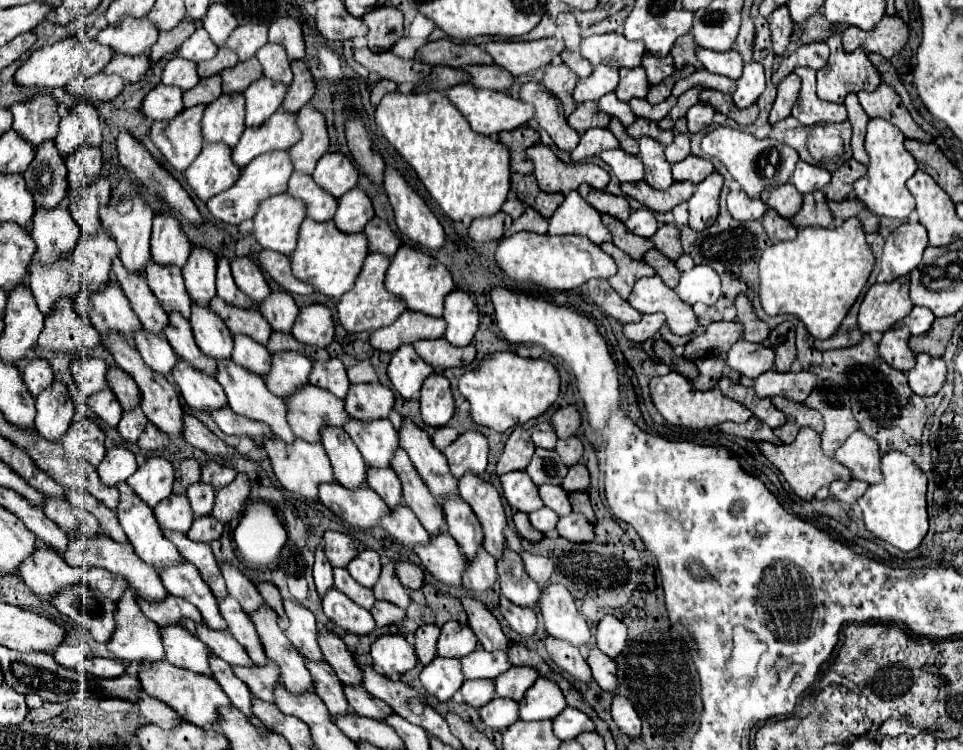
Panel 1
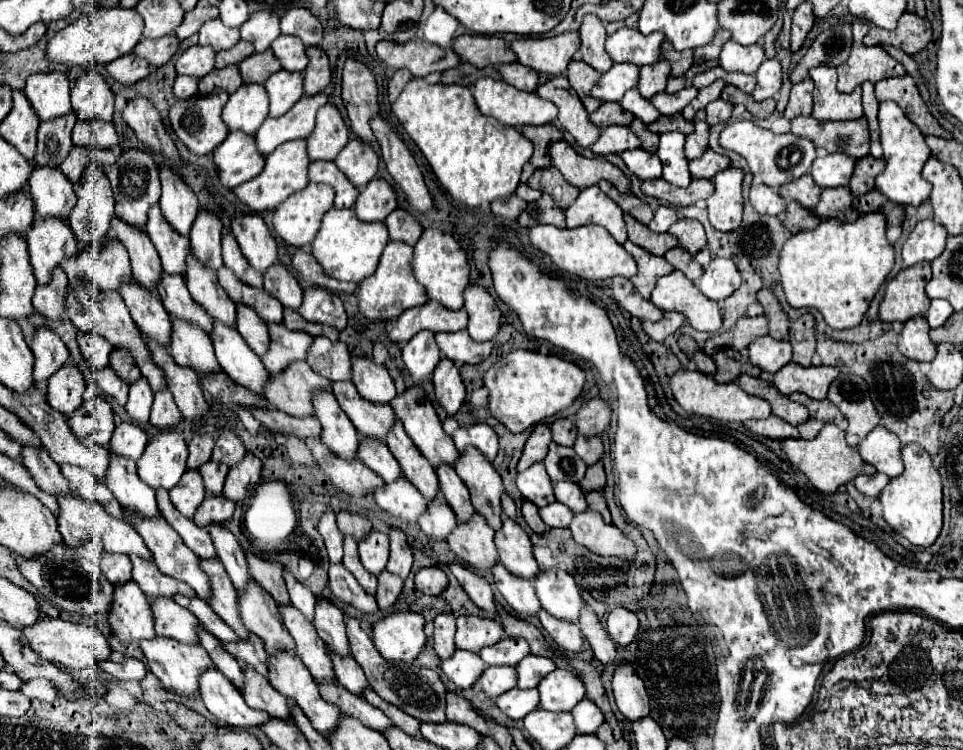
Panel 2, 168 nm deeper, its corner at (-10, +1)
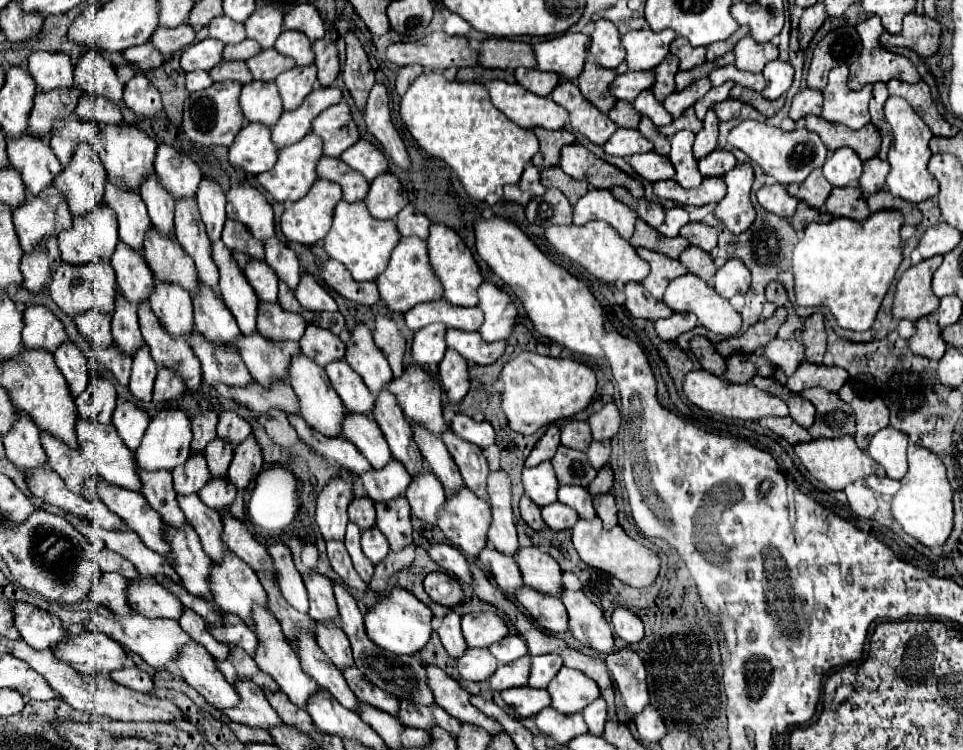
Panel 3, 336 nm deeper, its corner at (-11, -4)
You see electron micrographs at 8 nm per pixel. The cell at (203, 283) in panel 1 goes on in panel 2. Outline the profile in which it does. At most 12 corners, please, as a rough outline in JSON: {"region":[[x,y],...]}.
{"region":[[199,211],[189,233],[205,267],[223,267],[221,221]]}

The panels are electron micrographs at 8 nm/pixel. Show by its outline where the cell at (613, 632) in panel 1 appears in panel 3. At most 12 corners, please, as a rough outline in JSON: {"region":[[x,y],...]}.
{"region":[[616,608],[612,624],[626,644],[644,638],[642,620]]}

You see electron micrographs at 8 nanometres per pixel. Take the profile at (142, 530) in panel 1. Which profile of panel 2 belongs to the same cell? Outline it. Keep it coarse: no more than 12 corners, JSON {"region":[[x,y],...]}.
{"region":[[111,455],[107,487],[123,509],[159,517],[155,491]]}

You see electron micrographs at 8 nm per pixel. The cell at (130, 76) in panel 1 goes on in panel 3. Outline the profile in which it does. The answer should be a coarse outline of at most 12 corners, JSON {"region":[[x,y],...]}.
{"region":[[186,22],[158,26],[152,44],[166,56],[190,46],[196,36]]}

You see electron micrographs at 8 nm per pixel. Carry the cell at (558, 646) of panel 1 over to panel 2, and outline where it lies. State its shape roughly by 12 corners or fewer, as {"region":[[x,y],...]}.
{"region":[[539,611],[543,629],[571,653],[583,653],[583,635],[575,623],[551,619]]}

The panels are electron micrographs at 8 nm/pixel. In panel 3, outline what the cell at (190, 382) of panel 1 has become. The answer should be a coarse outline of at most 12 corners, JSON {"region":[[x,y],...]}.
{"region":[[156,280],[150,304],[170,334],[194,330],[192,298]]}

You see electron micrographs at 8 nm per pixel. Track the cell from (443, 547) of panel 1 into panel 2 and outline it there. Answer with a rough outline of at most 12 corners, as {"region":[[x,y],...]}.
{"region":[[439,495],[419,527],[433,541],[447,541],[457,517]]}

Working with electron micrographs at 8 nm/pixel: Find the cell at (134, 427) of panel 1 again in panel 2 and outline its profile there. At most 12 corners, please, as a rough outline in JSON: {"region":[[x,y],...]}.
{"region":[[145,379],[129,387],[125,409],[139,425],[149,423],[153,391]]}

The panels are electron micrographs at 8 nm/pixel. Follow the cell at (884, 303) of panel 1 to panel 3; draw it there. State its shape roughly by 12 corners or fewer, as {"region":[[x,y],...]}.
{"region":[[942,256],[908,268],[896,286],[892,314],[918,320],[938,310],[932,274]]}

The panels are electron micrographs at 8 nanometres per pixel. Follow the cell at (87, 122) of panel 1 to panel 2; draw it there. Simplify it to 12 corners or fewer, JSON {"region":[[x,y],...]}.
{"region":[[97,71],[83,75],[71,91],[79,123],[109,123],[115,97]]}

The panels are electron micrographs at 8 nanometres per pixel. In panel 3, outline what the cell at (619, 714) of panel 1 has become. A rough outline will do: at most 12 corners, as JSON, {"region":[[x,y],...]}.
{"region":[[630,646],[606,656],[632,716],[648,704],[646,666]]}

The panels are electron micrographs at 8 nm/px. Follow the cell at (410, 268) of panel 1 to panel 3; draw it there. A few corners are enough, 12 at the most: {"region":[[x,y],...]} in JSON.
{"region":[[432,224],[430,264],[456,306],[476,306],[480,266],[464,240]]}

